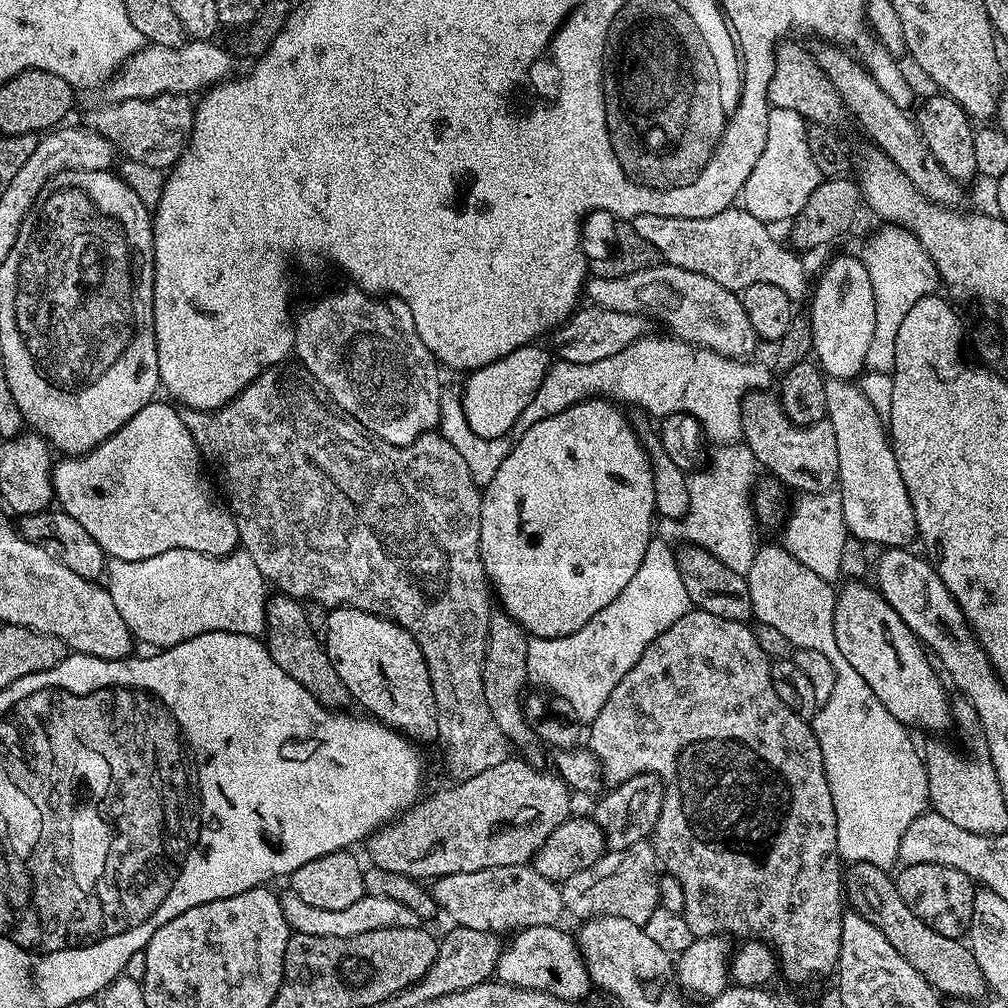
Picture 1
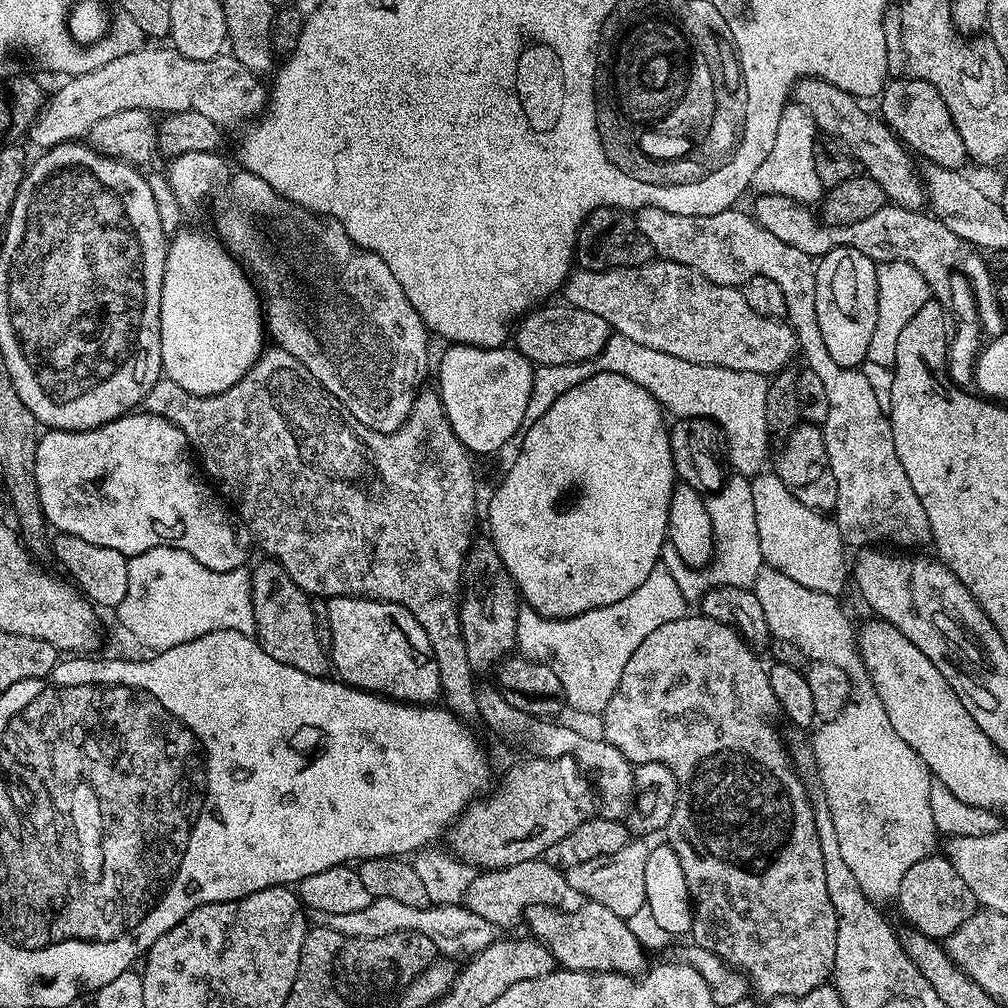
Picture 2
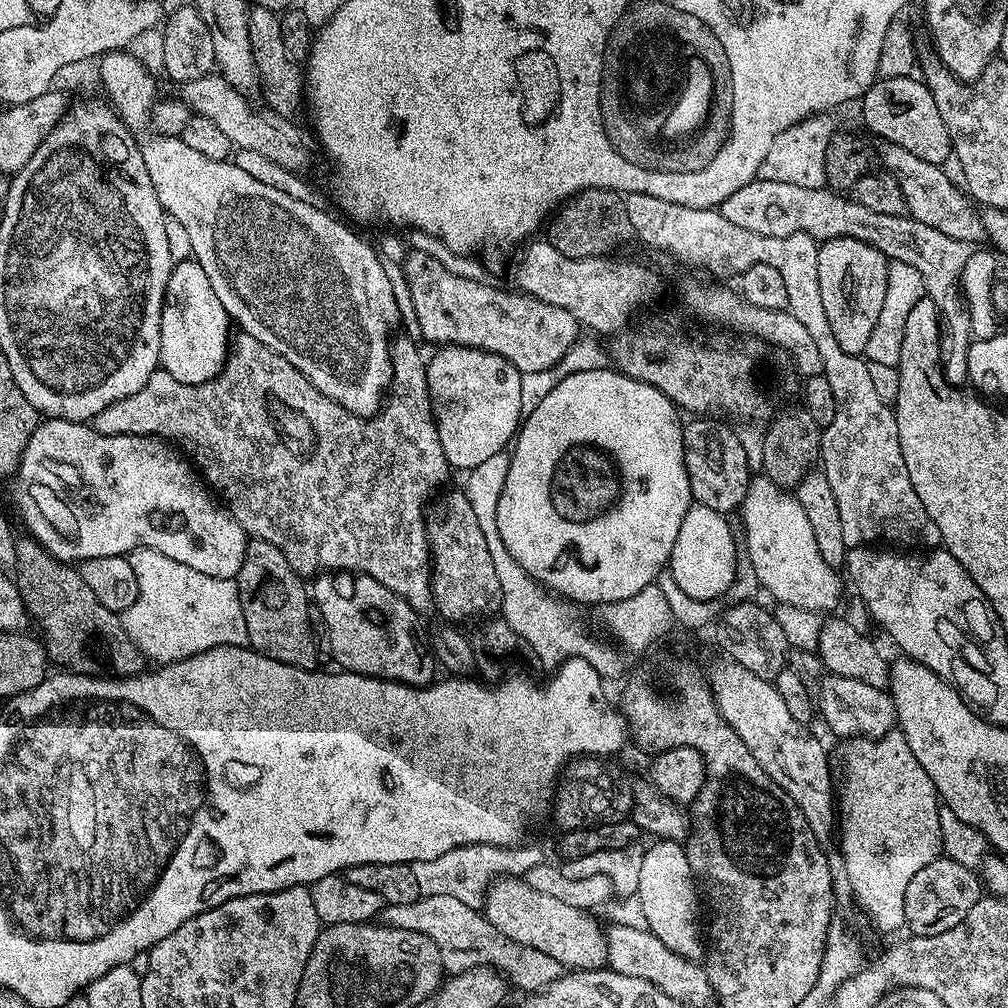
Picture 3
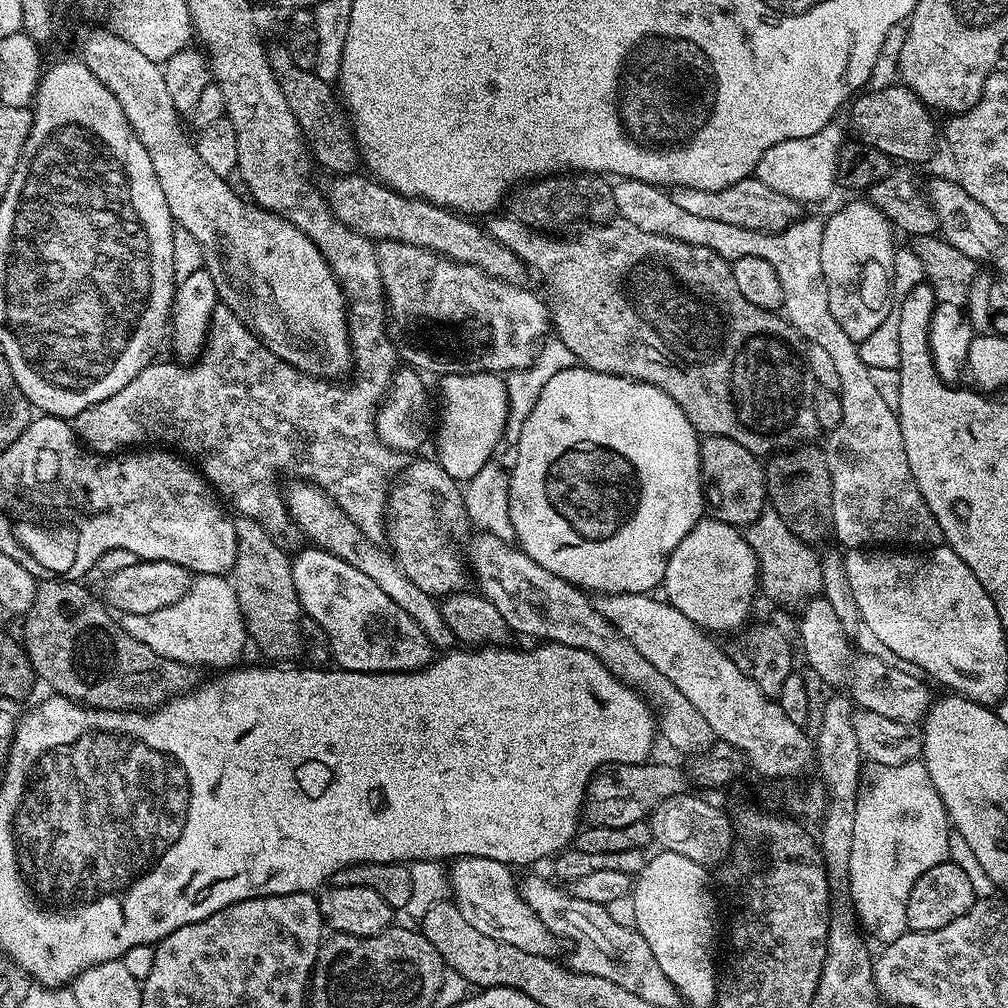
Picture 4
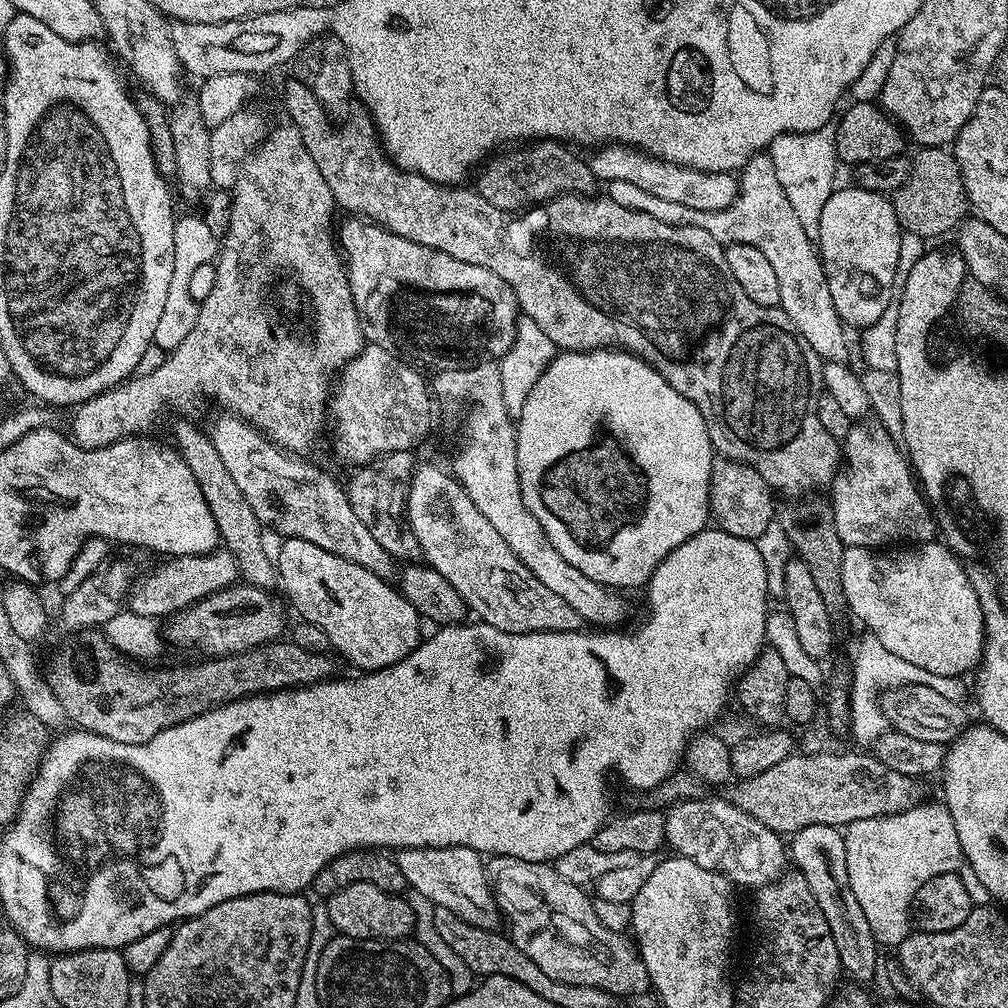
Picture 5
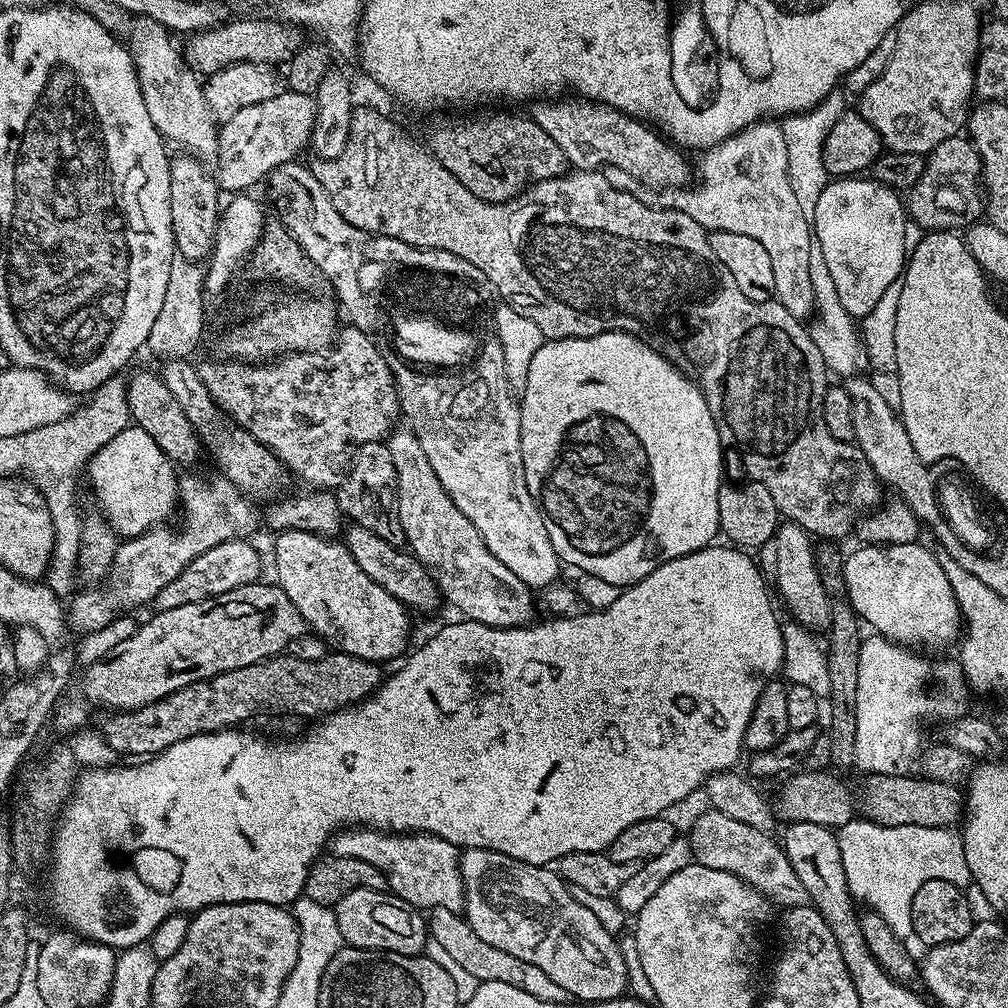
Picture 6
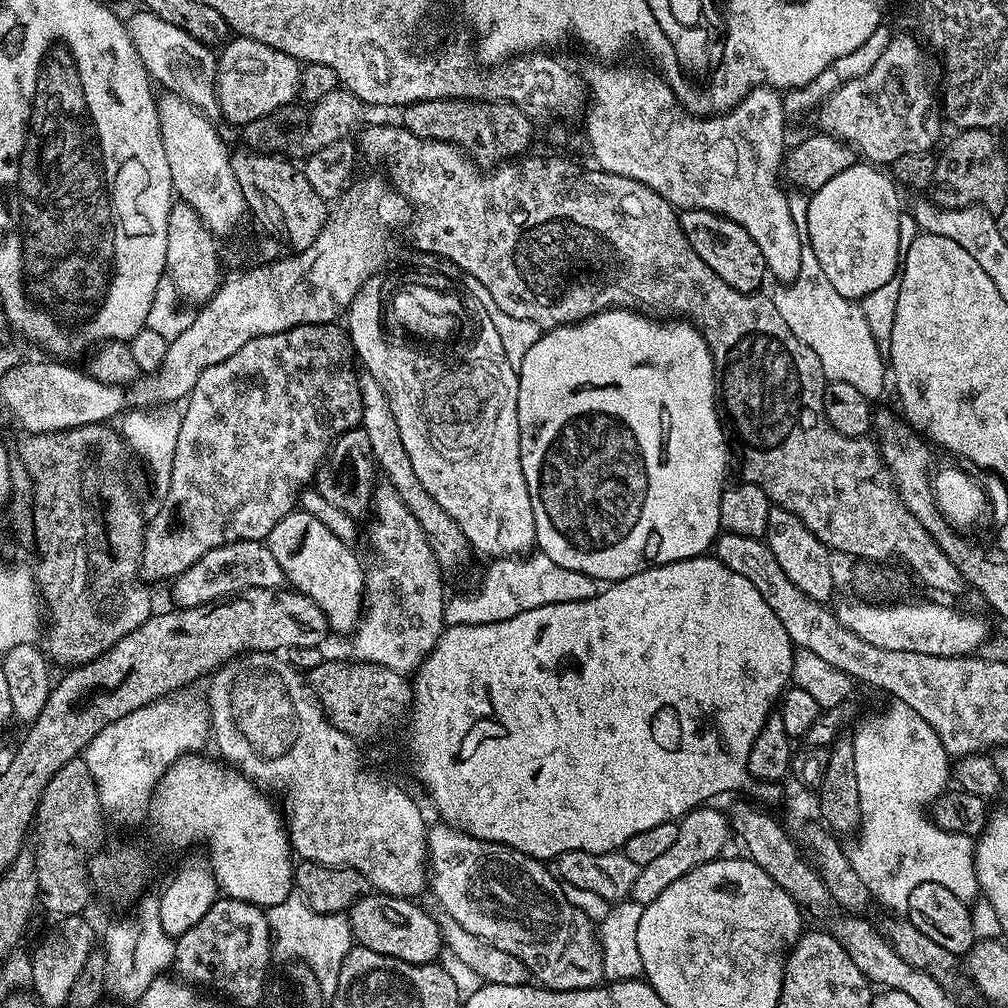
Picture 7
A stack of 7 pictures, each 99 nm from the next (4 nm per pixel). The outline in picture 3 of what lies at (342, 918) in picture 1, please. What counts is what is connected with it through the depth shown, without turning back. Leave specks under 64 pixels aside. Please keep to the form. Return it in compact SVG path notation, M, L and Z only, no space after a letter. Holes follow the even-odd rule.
M450 893L434 894L415 905L416 917L408 920L409 905L389 904L383 909L382 920L389 928L414 930L414 934L426 934L434 946L438 946L438 954L442 958L445 973L466 972L471 968L495 968L503 974L509 985L525 988L525 993L539 992L541 988L550 986L559 976L566 972L564 965L559 964L550 954L542 954L542 950L534 950L530 946L522 946L506 934L499 932L479 911L471 909Z

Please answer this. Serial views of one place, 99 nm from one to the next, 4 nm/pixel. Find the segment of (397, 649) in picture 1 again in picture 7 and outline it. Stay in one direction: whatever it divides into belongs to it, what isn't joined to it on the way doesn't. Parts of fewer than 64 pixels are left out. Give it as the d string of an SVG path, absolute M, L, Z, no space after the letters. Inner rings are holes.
M299 510L288 512L268 535L269 550L284 571L284 579L295 591L313 600L318 610L326 616L326 622L333 633L351 633L360 620L364 607L364 573L362 564L352 553L353 549L344 544L330 529L322 526L314 514Z

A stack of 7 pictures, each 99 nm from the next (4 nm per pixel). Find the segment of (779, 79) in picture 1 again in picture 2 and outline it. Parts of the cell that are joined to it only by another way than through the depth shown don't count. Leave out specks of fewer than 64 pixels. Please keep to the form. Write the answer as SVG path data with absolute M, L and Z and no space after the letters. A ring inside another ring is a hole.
M801 76L795 86L792 87L791 99L810 118L814 118L817 129L825 137L836 140L849 152L857 165L869 176L882 186L885 201L904 208L923 209L926 204L924 177L921 169L912 159L913 153L909 151L905 143L895 132L888 127L879 115L871 116L863 108L861 101L851 96L846 90L838 90L825 80L817 80L814 76Z

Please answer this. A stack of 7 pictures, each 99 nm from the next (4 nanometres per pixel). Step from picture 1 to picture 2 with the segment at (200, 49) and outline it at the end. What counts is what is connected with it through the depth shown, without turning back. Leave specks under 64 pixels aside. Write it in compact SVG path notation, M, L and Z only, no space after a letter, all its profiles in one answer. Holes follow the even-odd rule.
M145 46L130 54L122 54L122 58L114 58L114 62L106 62L106 66L98 66L98 70L90 70L86 74L65 79L64 85L53 96L51 94L47 97L36 120L31 124L30 137L32 136L33 142L40 150L76 142L87 135L94 122L102 122L102 118L110 118L110 114L118 114L122 110L146 110L153 114L197 112L221 126L240 123L243 125L259 117L266 107L268 92L265 85L264 88L260 85L260 80L257 73L246 70L246 66L242 66L242 62L238 62L238 58L231 54L221 54L208 61L195 61L194 58L184 57L171 46Z

